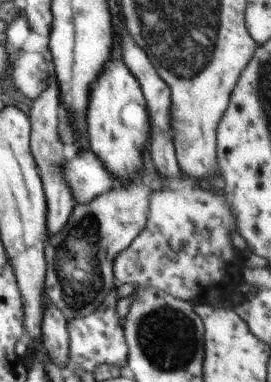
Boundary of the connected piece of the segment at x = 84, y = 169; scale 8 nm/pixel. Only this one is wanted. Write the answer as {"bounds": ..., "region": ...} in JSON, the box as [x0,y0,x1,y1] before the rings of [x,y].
{"bounds":[64,148,119,204],"region":[[[78,148],[75,157],[71,160],[66,160],[66,163],[64,164],[64,175],[66,176],[70,189],[72,190],[72,197],[74,198],[75,196],[75,204],[88,203],[92,198],[115,188],[117,182],[119,182],[112,178],[104,167],[103,161],[99,160],[90,148],[87,151]]]}

